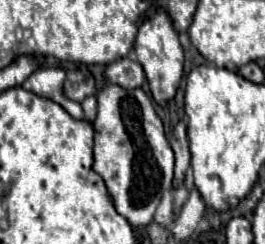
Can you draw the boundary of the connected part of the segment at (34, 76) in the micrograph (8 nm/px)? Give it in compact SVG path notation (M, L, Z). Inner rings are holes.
M38 68L20 86L28 88L28 92L36 92L36 96L44 96L44 98L58 102L72 118L80 120L80 118L84 118L82 106L64 96L64 90L62 90L64 78L66 78L66 74L60 68Z

